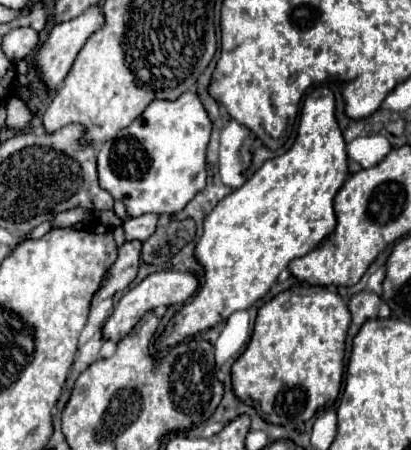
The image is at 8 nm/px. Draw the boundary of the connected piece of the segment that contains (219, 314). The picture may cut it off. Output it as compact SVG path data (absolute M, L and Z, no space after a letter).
M319 86L305 98L297 140L291 146L291 150L277 158L267 160L241 188L227 194L205 218L205 232L195 248L197 260L205 266L205 282L195 294L195 298L191 302L185 302L183 308L171 318L165 332L157 338L155 346L159 350L175 346L183 338L215 326L227 320L233 312L249 308L259 298L263 298L269 292L271 284L281 274L281 270L285 270L293 258L305 256L335 230L337 214L333 208L333 198L343 186L345 178L347 178L347 142L335 118L335 96L327 86Z

